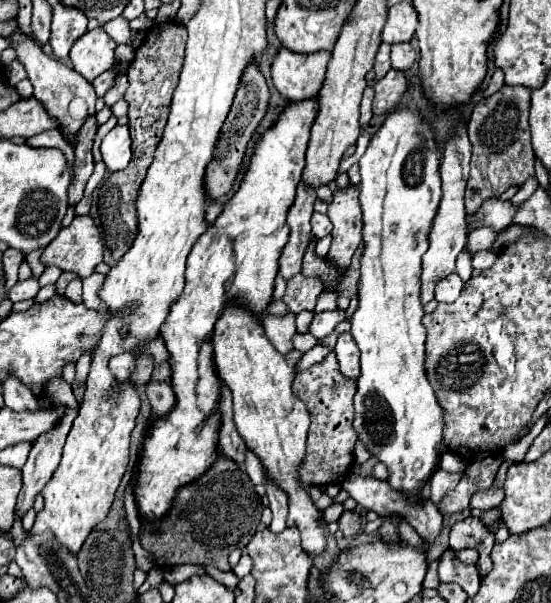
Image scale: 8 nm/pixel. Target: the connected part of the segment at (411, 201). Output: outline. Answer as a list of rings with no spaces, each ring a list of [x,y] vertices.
[[[410,107],[394,111],[378,133],[370,139],[366,153],[360,157],[360,205],[364,215],[362,239],[366,243],[362,255],[362,279],[358,283],[358,309],[350,317],[352,337],[360,349],[362,373],[354,395],[354,429],[372,457],[388,469],[388,483],[408,497],[418,497],[424,483],[436,471],[442,455],[444,411],[436,403],[434,391],[426,379],[426,329],[422,325],[424,309],[420,305],[420,259],[428,249],[428,233],[440,203],[440,153],[436,149],[430,127],[422,123],[420,113]]]

